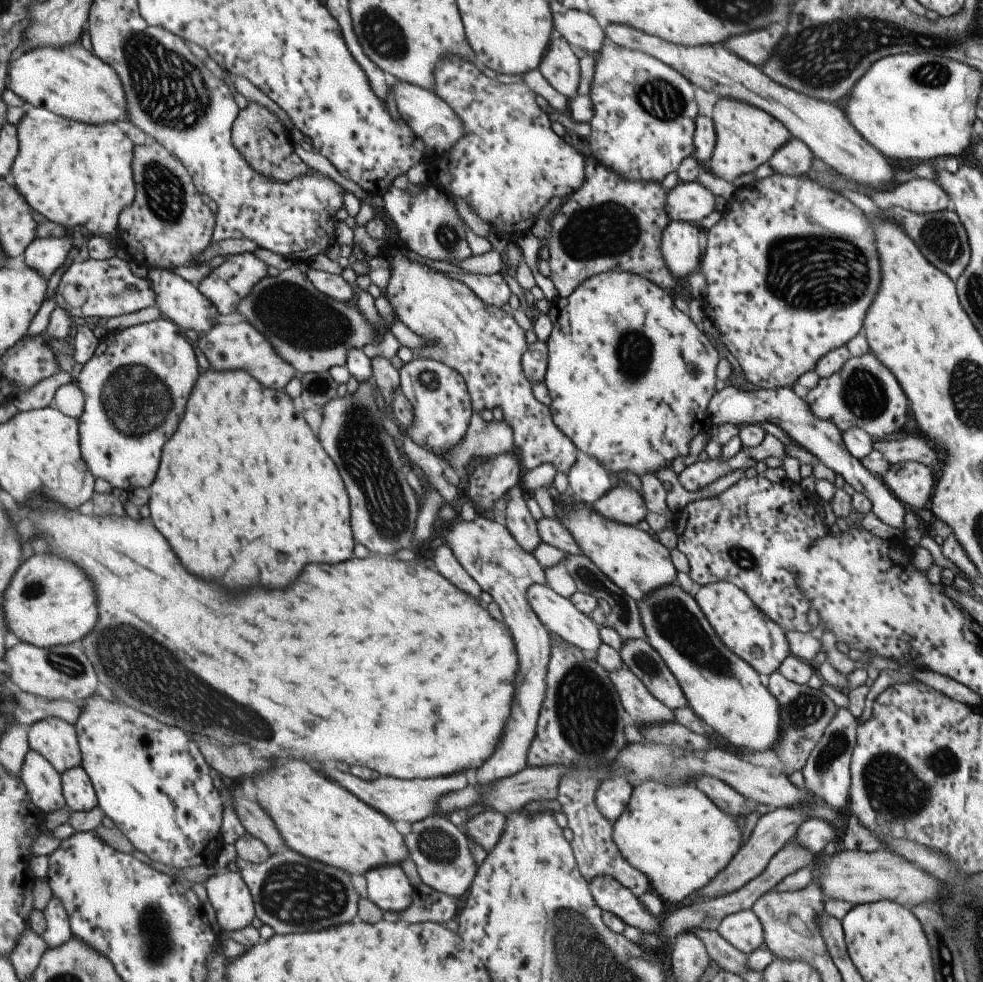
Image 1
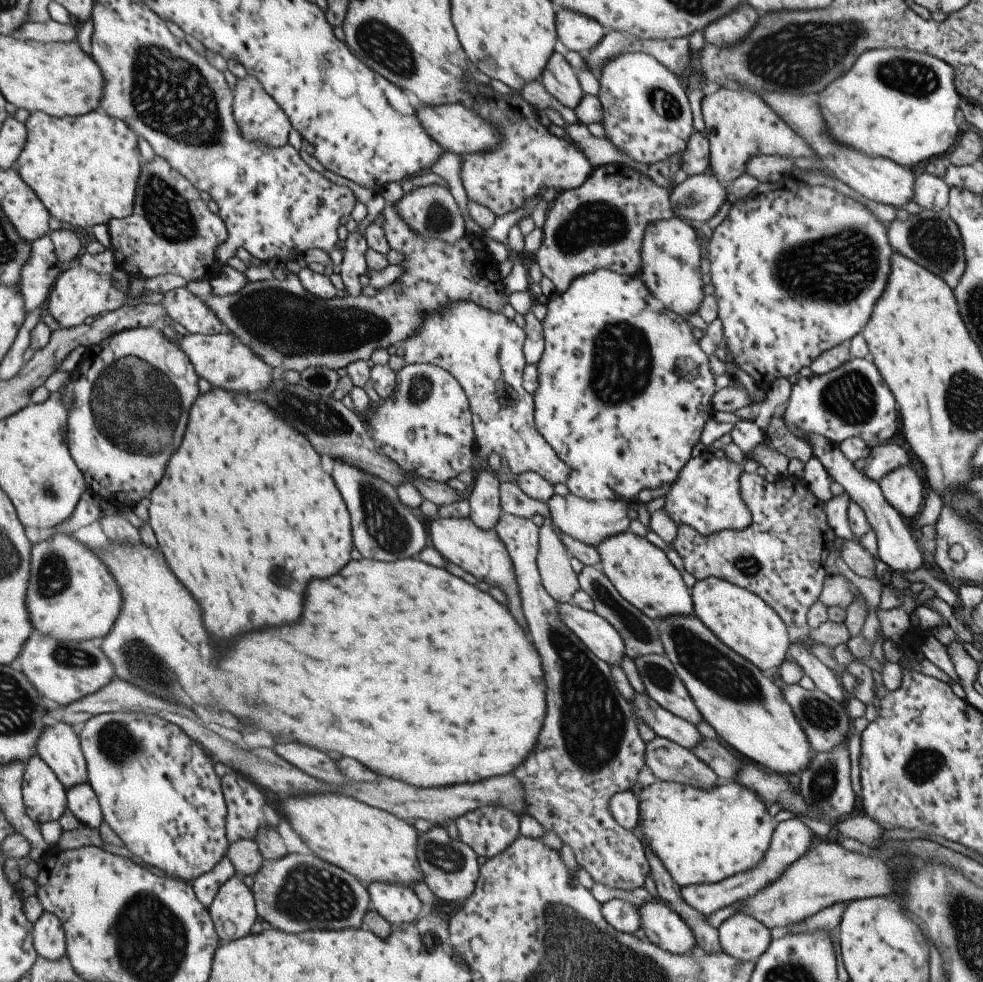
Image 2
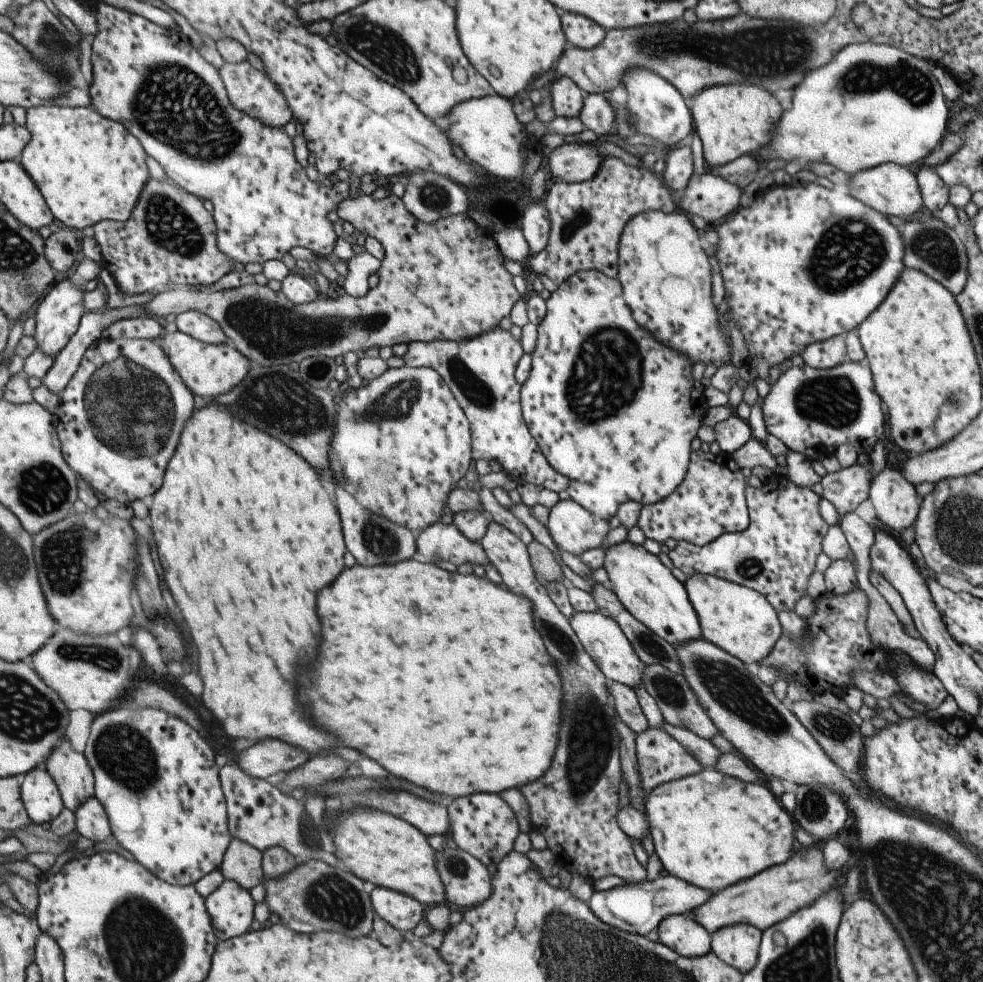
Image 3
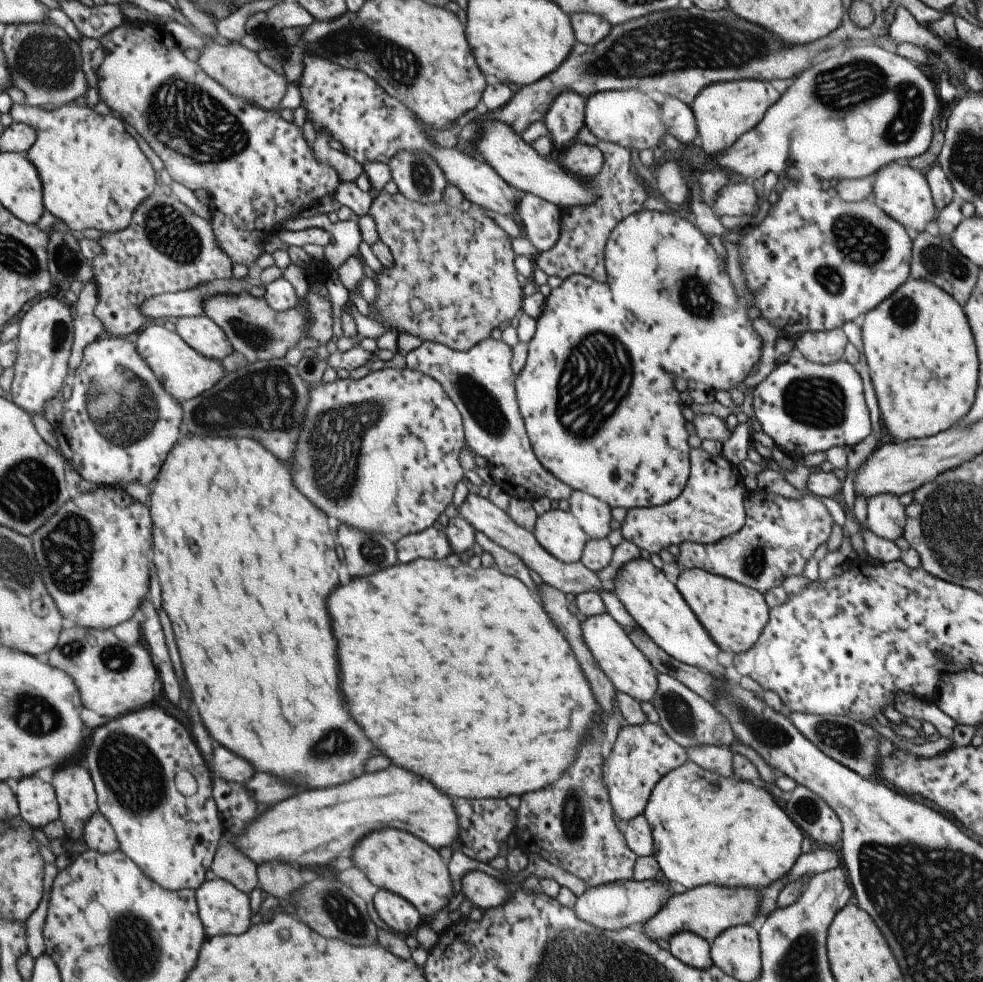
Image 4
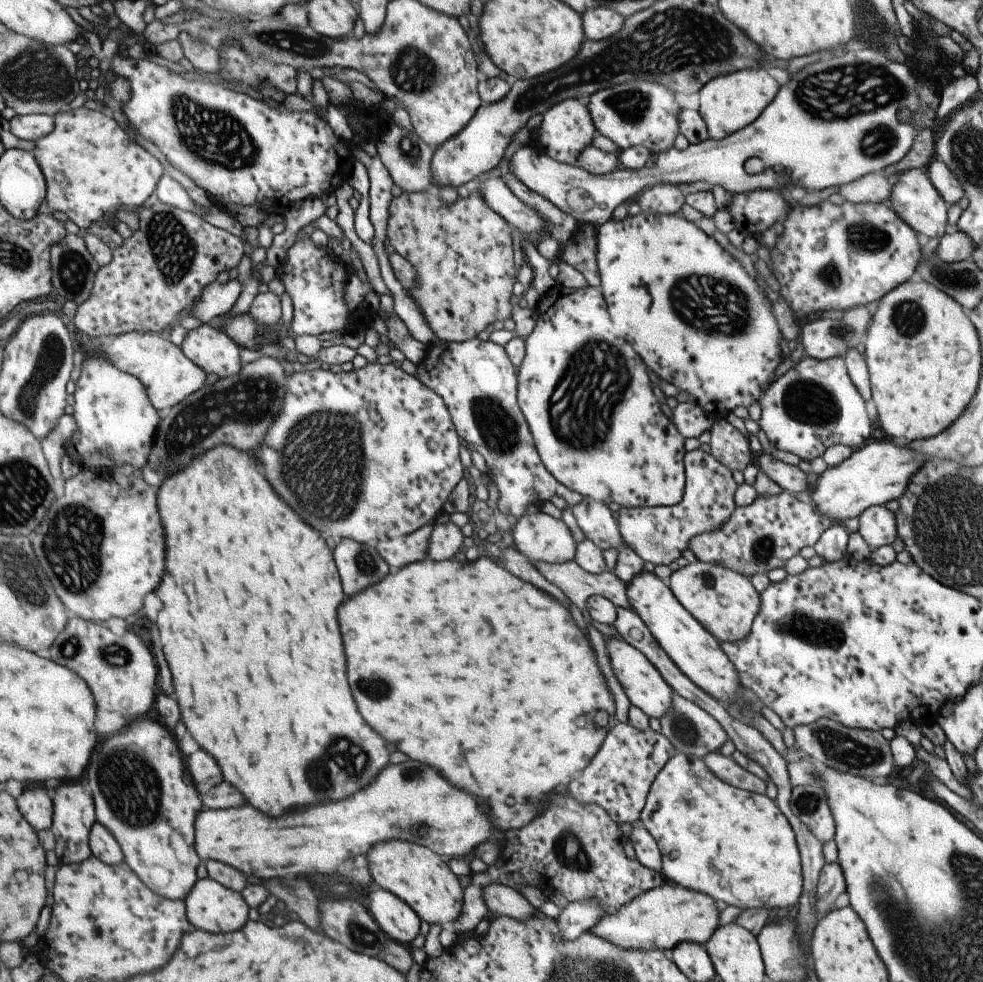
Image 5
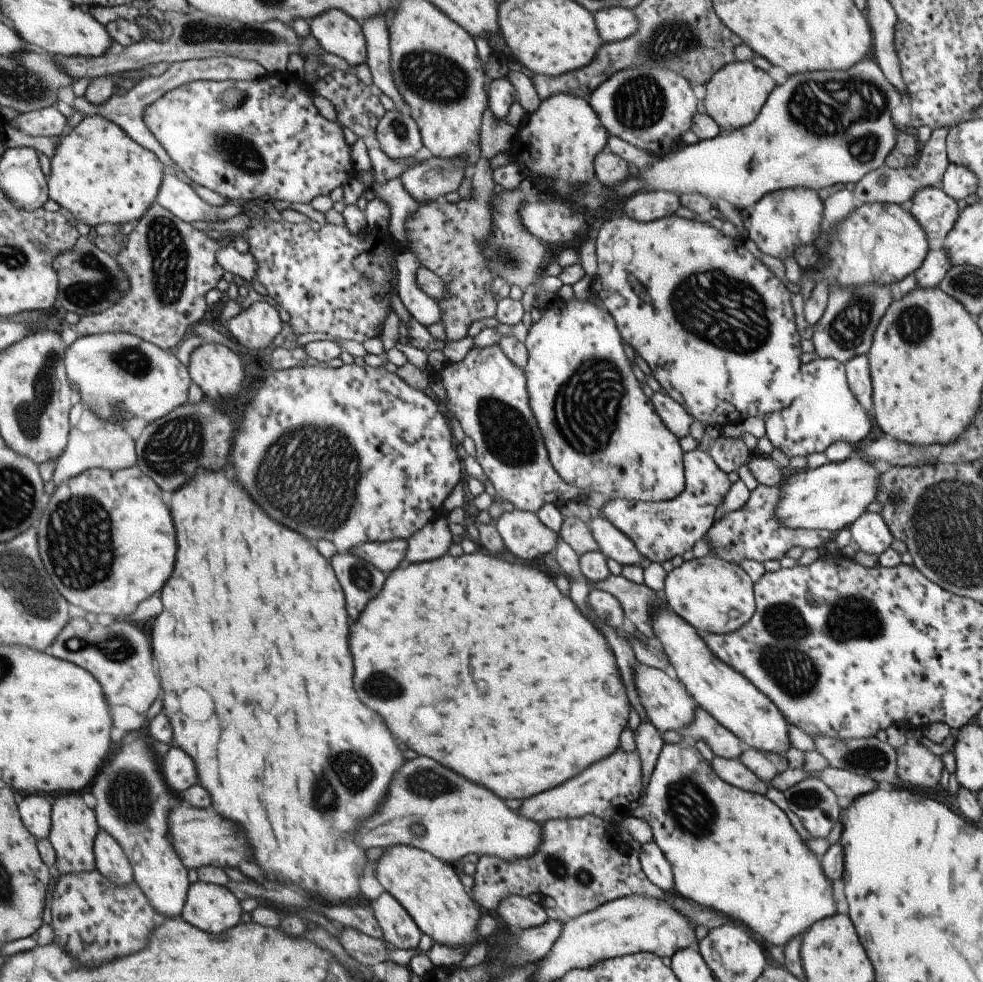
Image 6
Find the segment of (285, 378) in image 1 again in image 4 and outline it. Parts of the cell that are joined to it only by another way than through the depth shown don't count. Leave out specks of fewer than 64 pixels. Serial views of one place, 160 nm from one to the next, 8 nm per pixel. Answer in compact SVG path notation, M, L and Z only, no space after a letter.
M150 325L135 336L134 345L141 358L149 365L166 393L179 404L196 397L211 388L224 374L220 361L203 356L193 350L176 332L170 332L163 326Z

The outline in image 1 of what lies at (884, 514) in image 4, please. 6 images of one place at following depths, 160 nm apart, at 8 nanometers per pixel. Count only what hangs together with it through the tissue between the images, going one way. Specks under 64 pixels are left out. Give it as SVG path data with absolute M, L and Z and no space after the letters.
M904 460L889 465L881 479L906 509L921 510L929 505L934 487L933 470L925 463Z

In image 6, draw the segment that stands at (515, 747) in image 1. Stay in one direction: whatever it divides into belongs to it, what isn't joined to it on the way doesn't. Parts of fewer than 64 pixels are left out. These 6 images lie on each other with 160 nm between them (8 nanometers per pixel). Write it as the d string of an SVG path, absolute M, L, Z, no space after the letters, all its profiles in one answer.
M403 539L364 543L359 548L349 548L347 552L375 566L379 572L387 576L399 566L401 560L404 560L405 548L407 548L407 542Z

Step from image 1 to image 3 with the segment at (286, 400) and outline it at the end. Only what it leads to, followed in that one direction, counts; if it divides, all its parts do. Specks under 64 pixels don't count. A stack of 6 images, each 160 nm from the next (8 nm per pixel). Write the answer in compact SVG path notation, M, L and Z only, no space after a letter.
M207 404L201 410L195 410L185 422L185 428L179 436L177 450L171 456L167 470L163 474L163 484L151 496L148 510L151 521L150 531L156 544L157 554L159 554L163 578L169 586L169 592L173 594L177 608L183 614L185 626L195 644L195 654L197 654L195 658L199 666L199 676L203 680L203 694L201 694L203 706L219 720L221 728L227 732L229 738L261 740L265 736L277 736L279 740L287 740L287 744L297 744L297 748L303 748L309 754L319 752L323 748L331 748L333 738L309 726L307 722L303 722L303 718L297 712L293 712L293 710L301 710L293 696L295 694L295 688L293 688L295 670L297 666L305 666L305 662L313 660L313 654L315 654L313 646L317 646L317 640L319 640L319 622L315 616L315 594L319 588L331 584L337 578L337 574L343 570L343 554L345 554L339 514L335 506L331 504L327 492L319 484L317 472L309 464L305 464L305 460L297 456L289 446L267 436L259 428L251 428L249 424L233 416L223 404Z

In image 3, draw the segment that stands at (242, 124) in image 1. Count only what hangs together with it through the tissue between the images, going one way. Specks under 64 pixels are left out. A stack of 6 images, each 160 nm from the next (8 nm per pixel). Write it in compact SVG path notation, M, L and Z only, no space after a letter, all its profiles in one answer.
M247 61L239 64L225 63L218 70L219 76L227 90L229 102L239 112L246 114L249 118L259 121L262 125L271 128L283 128L284 124L293 120L292 112L289 110L283 95L274 86L272 80L262 71L256 70Z

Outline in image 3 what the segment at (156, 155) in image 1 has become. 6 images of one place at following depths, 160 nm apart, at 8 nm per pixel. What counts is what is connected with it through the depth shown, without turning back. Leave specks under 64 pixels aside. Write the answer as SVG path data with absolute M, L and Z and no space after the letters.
M148 176L127 220L100 220L92 228L93 238L100 246L103 268L108 270L118 289L125 294L149 293L165 284L176 284L177 288L196 288L219 280L229 271L241 270L241 263L228 259L217 248L214 220L201 200L169 179L159 181Z

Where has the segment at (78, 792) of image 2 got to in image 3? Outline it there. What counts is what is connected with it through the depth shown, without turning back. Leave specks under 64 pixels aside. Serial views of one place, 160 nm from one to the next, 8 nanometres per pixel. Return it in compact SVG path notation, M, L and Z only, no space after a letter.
M94 797L87 798L83 804L79 804L73 814L75 832L78 835L93 843L110 840L109 837L112 835L107 816L101 804Z

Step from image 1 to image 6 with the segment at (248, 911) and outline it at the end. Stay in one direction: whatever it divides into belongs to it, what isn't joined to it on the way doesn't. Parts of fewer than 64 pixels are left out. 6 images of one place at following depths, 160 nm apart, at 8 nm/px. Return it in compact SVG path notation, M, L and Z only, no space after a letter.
M196 881L187 888L179 918L202 932L221 934L239 922L241 908L226 887Z

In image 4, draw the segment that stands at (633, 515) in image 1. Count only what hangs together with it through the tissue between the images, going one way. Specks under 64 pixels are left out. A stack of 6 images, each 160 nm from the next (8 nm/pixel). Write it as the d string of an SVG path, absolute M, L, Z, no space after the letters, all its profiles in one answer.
M552 507L536 518L531 534L557 560L574 563L580 560L588 538L571 511Z

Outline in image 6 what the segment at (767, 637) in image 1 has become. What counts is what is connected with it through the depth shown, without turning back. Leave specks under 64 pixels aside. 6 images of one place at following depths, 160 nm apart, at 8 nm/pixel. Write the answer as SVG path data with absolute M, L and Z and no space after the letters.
M714 555L693 558L667 572L661 596L668 609L699 634L728 634L750 620L754 612L749 576L737 563L726 562Z

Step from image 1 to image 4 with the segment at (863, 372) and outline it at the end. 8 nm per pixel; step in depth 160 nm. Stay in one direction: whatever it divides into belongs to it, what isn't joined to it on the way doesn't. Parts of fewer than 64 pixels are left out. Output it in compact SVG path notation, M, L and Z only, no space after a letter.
M797 349L793 350L788 360L776 365L752 390L752 409L760 430L773 439L775 446L795 461L806 454L825 452L831 447L844 447L850 450L857 442L861 442L872 432L869 411L864 400L861 378L853 369L853 365L845 360L826 365L814 363L807 360Z

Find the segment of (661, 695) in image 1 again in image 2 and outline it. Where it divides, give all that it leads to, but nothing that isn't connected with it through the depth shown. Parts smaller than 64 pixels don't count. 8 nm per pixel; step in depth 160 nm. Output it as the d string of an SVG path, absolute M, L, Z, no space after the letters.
M664 654L639 655L633 662L643 683L644 692L661 708L693 726L702 720L673 665Z

